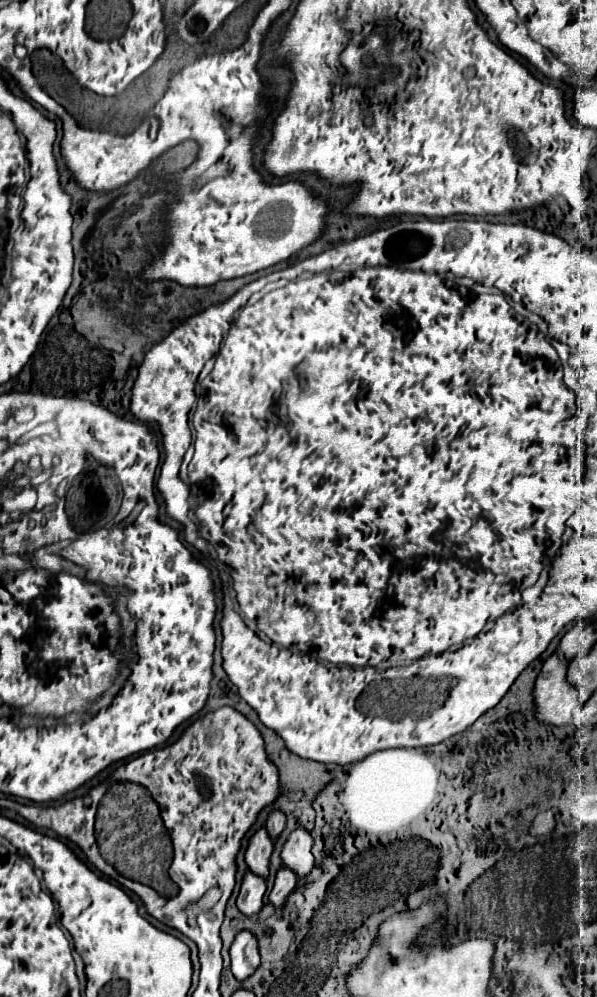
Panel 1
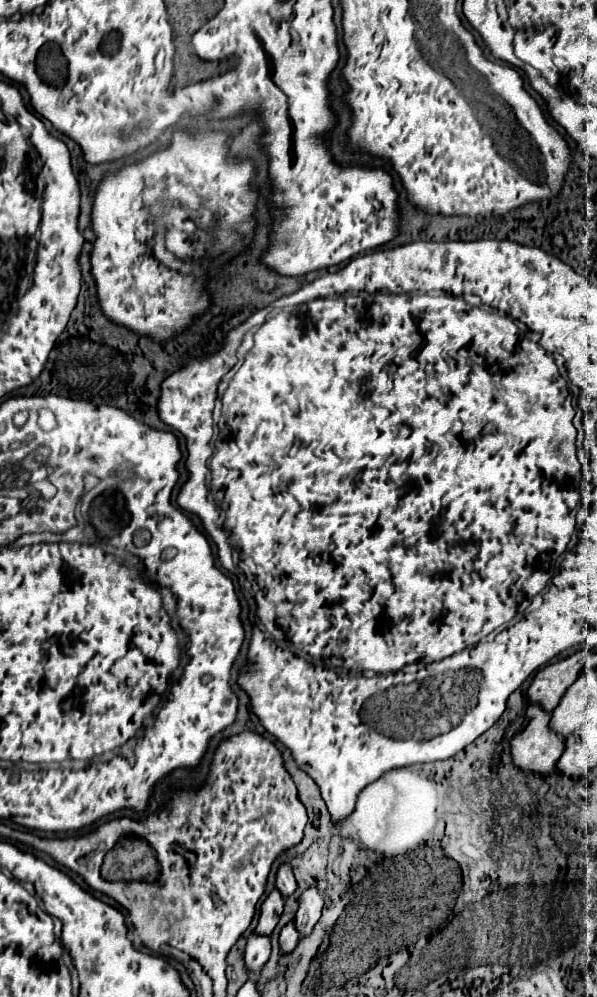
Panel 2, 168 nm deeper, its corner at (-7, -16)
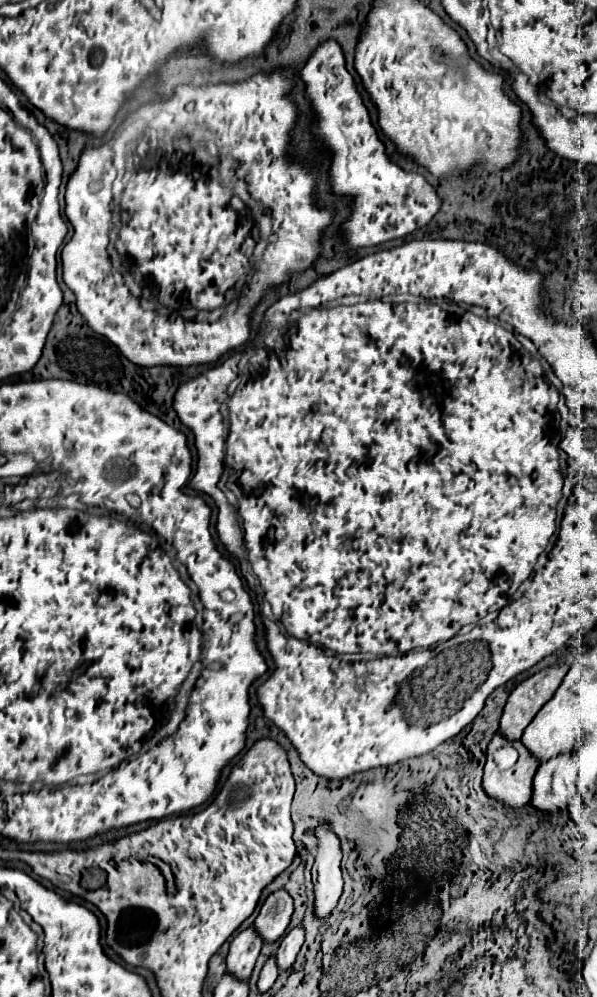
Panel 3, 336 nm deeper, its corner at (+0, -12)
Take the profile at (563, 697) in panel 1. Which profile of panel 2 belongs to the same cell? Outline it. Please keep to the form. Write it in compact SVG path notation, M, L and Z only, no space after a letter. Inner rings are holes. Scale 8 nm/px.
M530 704L522 728L510 740L512 766L518 770L548 776L564 752L564 738L556 736L550 728L550 714L538 704Z

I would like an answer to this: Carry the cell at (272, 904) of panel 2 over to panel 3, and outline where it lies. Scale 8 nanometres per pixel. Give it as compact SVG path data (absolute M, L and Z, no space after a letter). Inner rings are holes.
M253 924L241 930L231 942L229 956L227 956L227 970L237 974L239 978L249 978L257 962L257 956L261 952L261 946L263 946L263 938L253 928Z

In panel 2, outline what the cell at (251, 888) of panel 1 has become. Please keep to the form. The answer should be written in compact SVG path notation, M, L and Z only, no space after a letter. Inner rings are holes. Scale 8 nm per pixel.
M250 936L246 954L244 954L244 966L248 970L248 976L258 976L264 968L264 964L270 958L270 938L268 936Z

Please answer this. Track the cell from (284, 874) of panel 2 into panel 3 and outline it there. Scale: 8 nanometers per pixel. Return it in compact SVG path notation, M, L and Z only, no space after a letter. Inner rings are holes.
M275 890L267 896L261 906L259 916L255 918L255 928L265 942L273 942L285 934L289 918L293 914L293 898L287 890Z

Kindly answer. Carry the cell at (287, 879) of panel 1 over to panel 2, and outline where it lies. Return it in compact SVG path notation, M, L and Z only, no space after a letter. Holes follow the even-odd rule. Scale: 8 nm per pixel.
M294 922L286 924L280 932L280 950L282 954L290 954L298 944L298 932L294 930Z

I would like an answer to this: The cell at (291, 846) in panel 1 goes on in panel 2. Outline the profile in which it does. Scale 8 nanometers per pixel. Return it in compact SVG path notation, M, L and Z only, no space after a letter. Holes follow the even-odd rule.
M312 886L308 888L302 898L300 898L300 908L296 912L296 930L300 936L308 936L312 930L314 930L314 924L320 920L320 914L322 914L322 906L324 906L324 900L322 896L318 894L318 890Z

